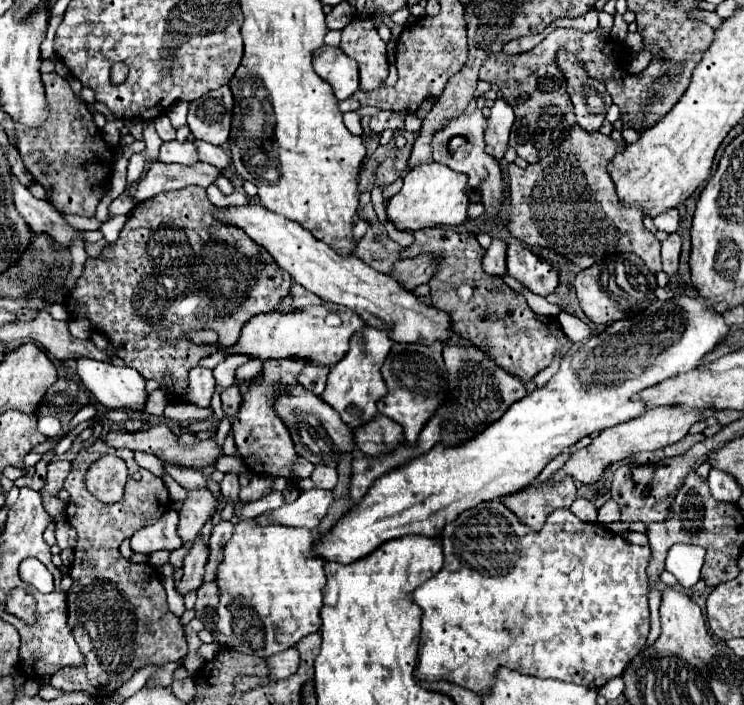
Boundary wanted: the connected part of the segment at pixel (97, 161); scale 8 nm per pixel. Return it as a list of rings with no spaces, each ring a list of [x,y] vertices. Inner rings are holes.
[[[51,72],[43,74],[41,80],[47,94],[49,118],[41,128],[15,124],[15,146],[27,170],[47,190],[47,200],[59,212],[93,216],[95,206],[103,198],[103,180],[111,174],[113,150],[105,144],[85,102],[75,96],[65,78]],[[89,178],[95,178],[95,186],[89,184]]]

